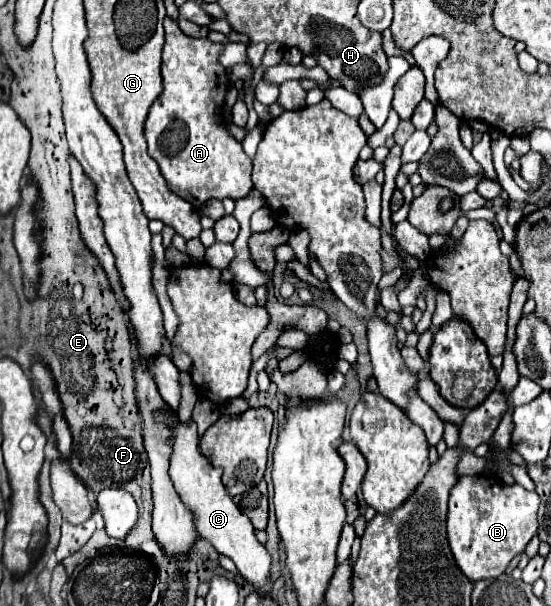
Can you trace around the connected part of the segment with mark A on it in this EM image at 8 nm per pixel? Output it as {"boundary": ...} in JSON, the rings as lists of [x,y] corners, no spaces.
{"boundary":[[[168,17],[164,21],[164,29],[164,89],[158,103],[150,107],[144,125],[148,153],[158,163],[170,189],[192,203],[194,209],[200,209],[208,199],[242,199],[252,189],[252,161],[246,157],[242,143],[236,141],[224,125],[222,105],[228,91],[228,75],[218,63],[222,43],[188,37],[180,31],[178,23]]]}

